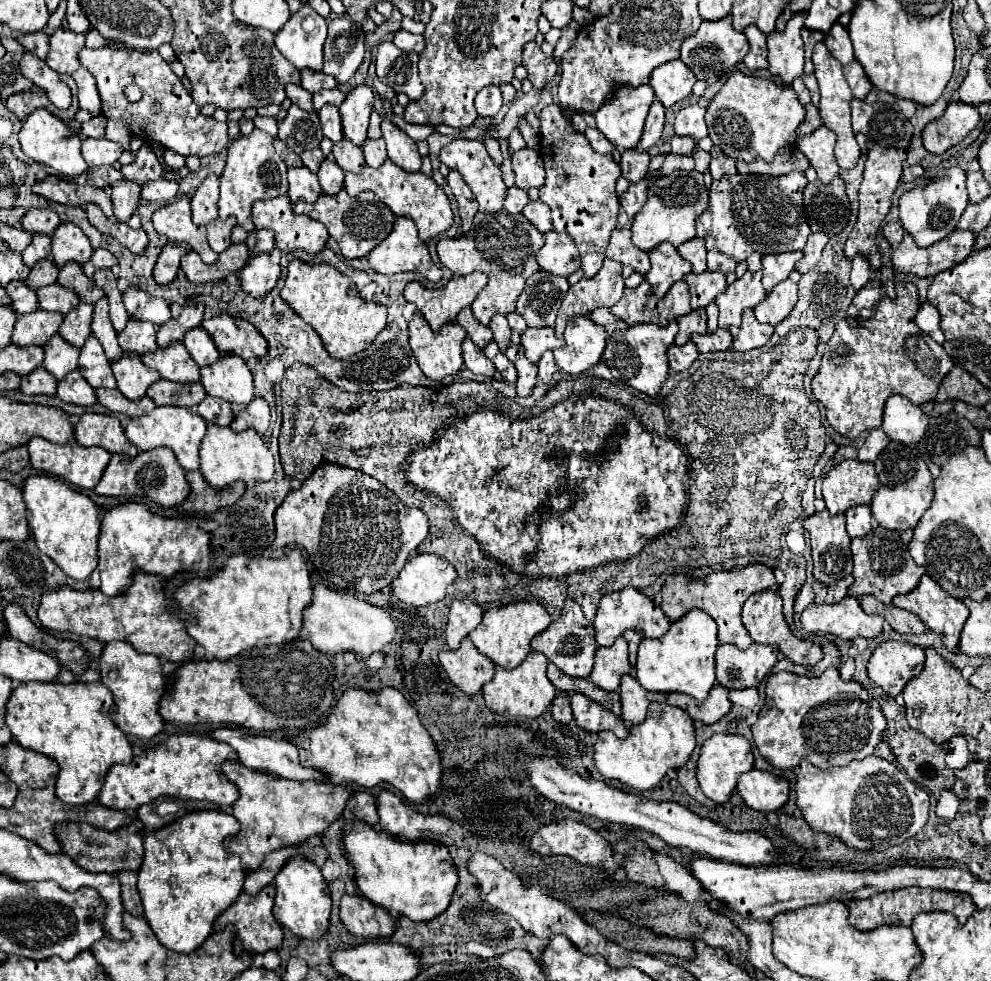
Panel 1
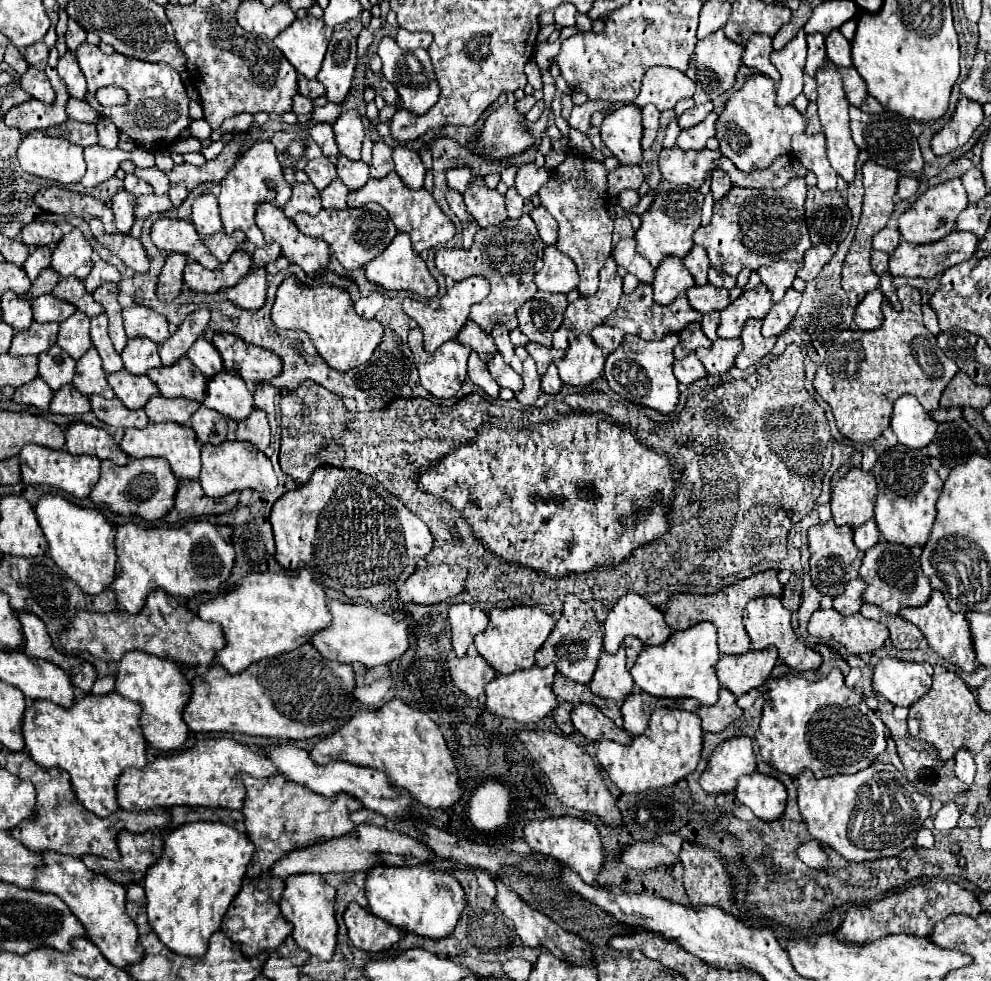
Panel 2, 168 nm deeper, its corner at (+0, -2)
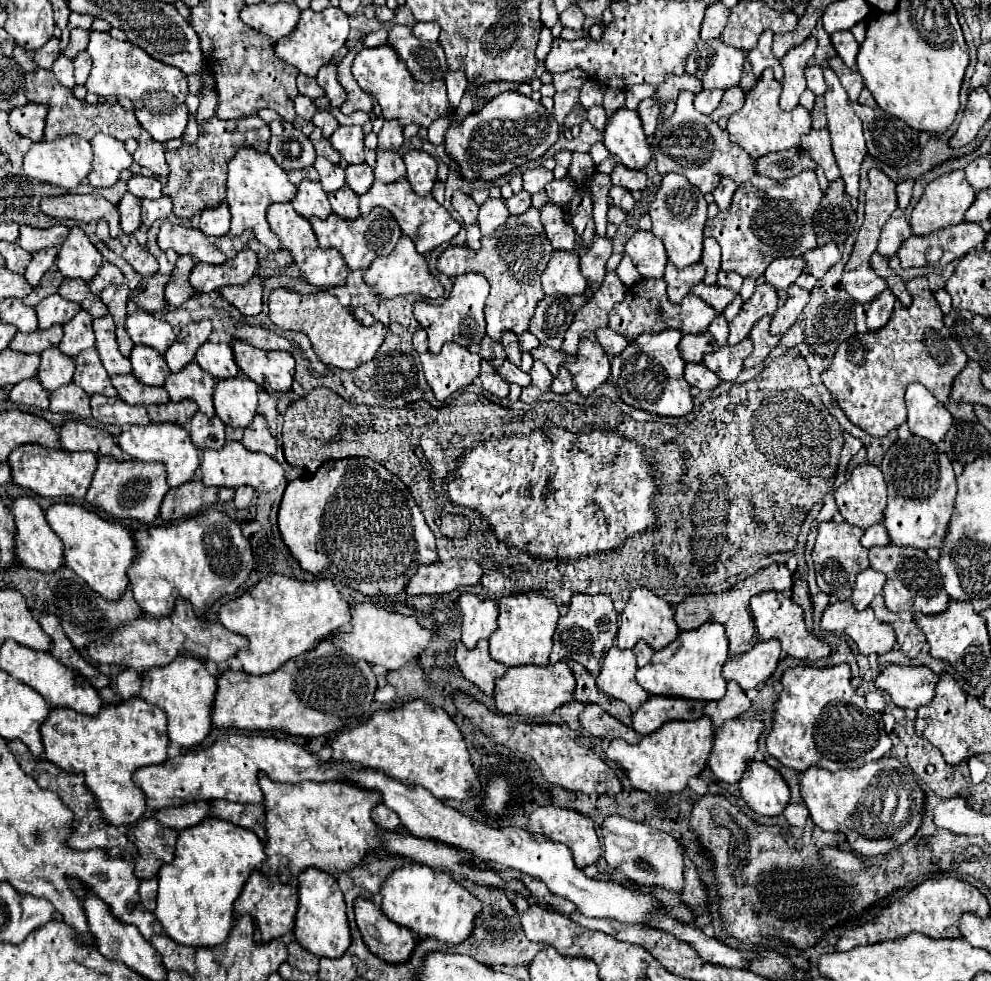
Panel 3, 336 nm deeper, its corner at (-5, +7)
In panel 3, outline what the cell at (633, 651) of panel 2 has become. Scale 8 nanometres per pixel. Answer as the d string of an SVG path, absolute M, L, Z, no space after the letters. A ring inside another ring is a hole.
M639 641L639 643L633 647L633 651L635 651L635 655L637 655L637 665L639 665L639 667L647 665L649 659L653 657L653 649L651 649L645 641Z

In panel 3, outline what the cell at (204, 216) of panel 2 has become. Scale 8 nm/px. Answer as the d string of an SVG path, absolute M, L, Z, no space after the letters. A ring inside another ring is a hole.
M225 203L201 211L199 229L209 237L219 237L229 233L229 209Z

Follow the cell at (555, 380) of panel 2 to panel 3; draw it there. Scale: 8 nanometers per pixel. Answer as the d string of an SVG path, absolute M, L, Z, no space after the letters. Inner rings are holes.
M561 365L559 369L559 375L553 379L551 383L551 391L553 393L569 393L573 389L573 379L571 379L571 373Z

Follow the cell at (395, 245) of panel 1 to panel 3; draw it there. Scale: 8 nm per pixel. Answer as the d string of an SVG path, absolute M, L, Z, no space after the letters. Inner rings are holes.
M403 235L401 241L397 243L395 251L389 253L389 257L377 257L377 261L373 261L373 265L369 269L365 269L365 283L367 285L375 285L377 287L377 295L383 299L389 297L397 297L397 295L407 295L407 293L415 293L415 295L425 295L431 299L437 299L443 295L443 285L441 281L429 271L429 265L425 261L425 257L421 253L417 253L413 241Z

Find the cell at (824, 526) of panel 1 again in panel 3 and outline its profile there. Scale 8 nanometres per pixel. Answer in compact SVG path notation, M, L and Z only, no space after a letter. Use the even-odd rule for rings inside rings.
M827 521L827 523L817 525L817 541L815 541L811 557L815 563L817 585L823 593L837 595L839 599L849 599L857 573L869 567L869 559L867 559L869 553L859 543L861 535L863 535L863 529L853 527L845 521Z

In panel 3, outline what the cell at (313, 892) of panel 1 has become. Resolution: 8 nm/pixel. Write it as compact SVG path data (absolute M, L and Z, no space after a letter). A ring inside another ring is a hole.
M305 869L305 873L299 877L297 895L299 909L295 915L295 937L299 945L319 957L341 957L351 943L351 933L337 877L331 873L321 873L321 869Z

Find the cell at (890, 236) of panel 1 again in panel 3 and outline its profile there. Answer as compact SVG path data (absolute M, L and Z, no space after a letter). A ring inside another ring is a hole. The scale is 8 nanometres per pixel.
M905 215L891 217L887 221L887 225L881 229L877 253L881 253L883 257L893 257L897 253L897 249L901 247L901 243L907 239L907 233L911 233L911 227L909 227Z

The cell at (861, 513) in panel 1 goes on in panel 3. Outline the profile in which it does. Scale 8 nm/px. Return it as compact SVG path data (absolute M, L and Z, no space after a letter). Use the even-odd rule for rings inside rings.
M877 523L873 527L869 527L865 531L865 535L861 537L861 545L863 547L875 547L875 545L887 545L889 543L889 537L887 537L887 529L883 523Z

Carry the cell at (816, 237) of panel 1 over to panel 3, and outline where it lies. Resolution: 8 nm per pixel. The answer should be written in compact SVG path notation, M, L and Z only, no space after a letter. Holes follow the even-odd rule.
M823 245L823 247L815 247L809 253L803 255L807 265L805 271L811 273L813 277L821 279L829 267L833 267L839 259L841 259L841 251L837 245Z

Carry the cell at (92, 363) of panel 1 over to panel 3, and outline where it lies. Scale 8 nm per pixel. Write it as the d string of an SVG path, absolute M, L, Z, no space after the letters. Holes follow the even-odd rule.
M85 349L75 357L75 385L79 385L89 395L101 393L107 397L115 395L115 389L111 385L111 377L105 373L105 367L101 365L97 357L97 349Z

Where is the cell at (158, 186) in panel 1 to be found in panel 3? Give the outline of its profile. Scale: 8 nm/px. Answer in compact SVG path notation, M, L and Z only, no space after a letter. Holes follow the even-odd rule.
M161 195L159 199L153 199L153 201L143 201L143 203L141 203L143 223L145 223L147 227L151 227L153 221L167 217L167 215L171 213L171 205L173 205L173 203L171 203L169 197L165 197L165 195Z

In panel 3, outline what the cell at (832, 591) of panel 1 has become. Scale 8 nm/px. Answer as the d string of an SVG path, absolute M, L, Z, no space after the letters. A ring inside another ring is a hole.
M865 569L857 575L857 581L855 581L855 587L853 587L853 593L851 593L851 603L855 605L857 611L863 611L869 607L869 603L873 601L873 597L877 593L881 593L885 585L885 575L875 571L875 569Z

